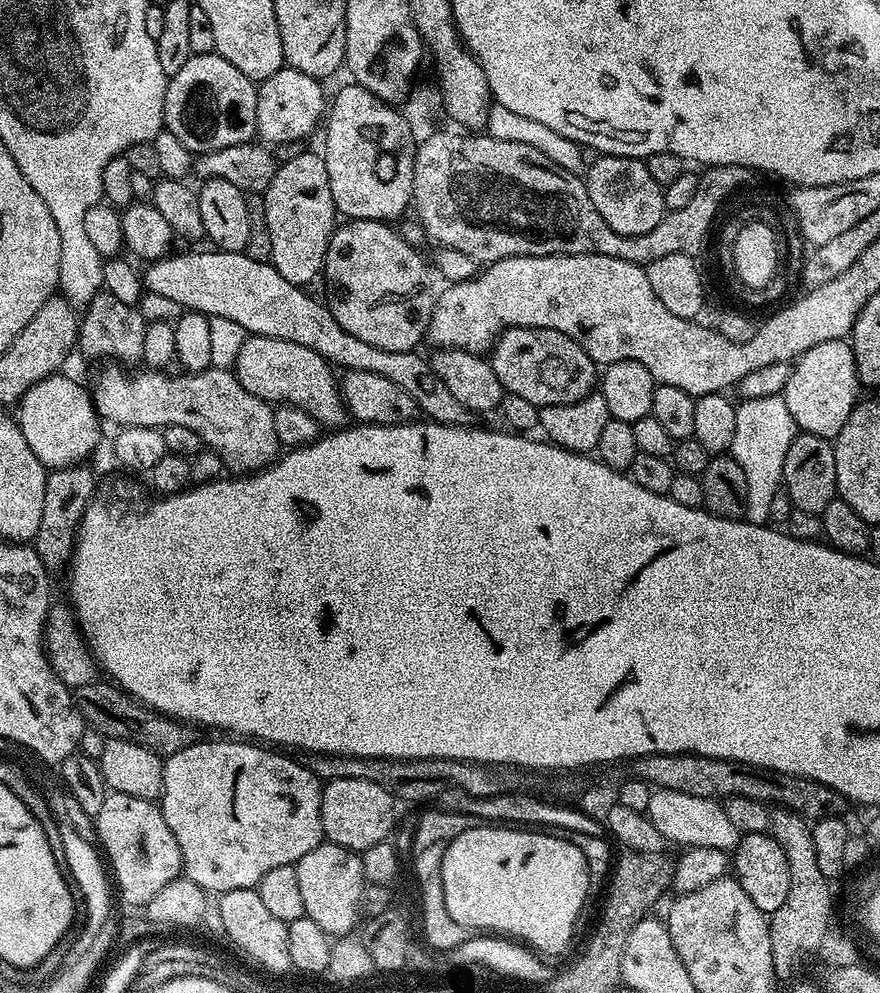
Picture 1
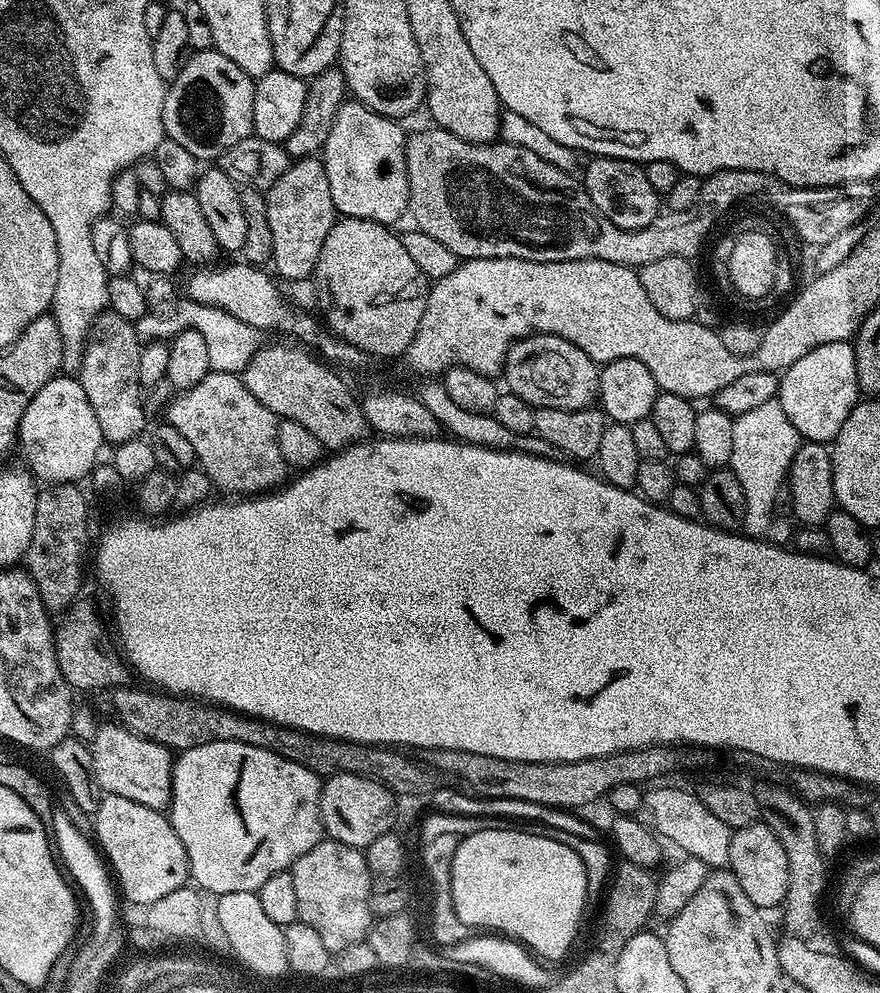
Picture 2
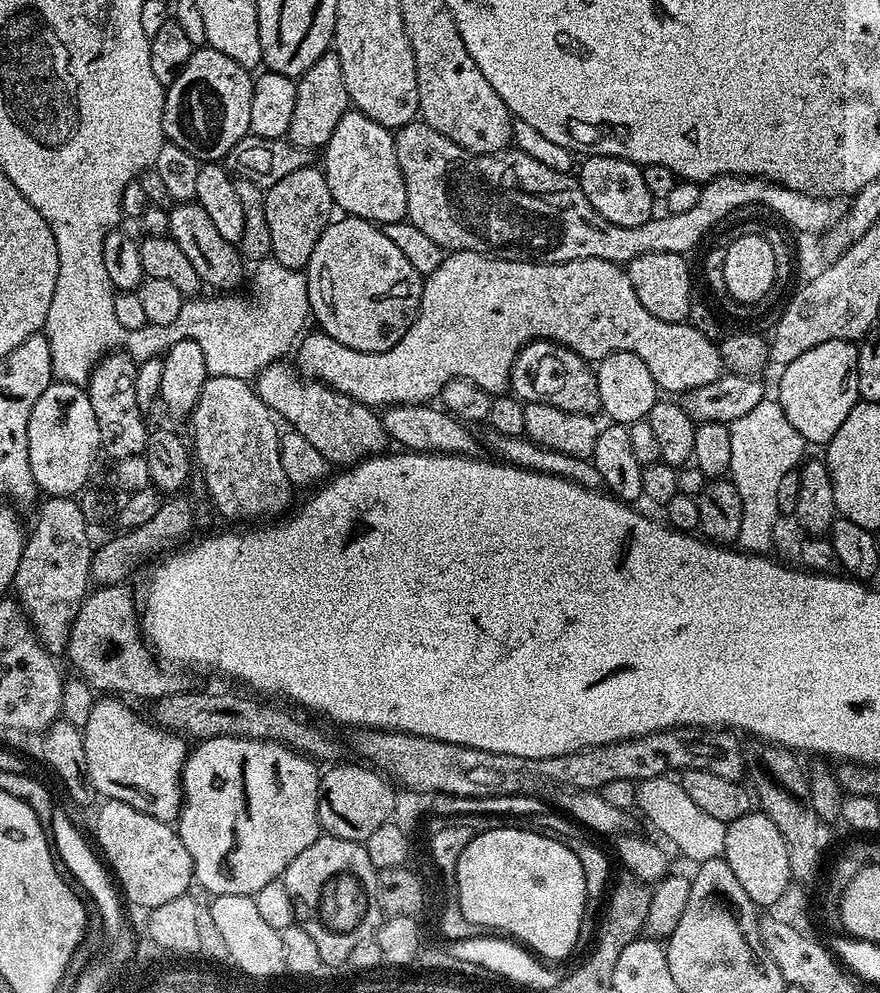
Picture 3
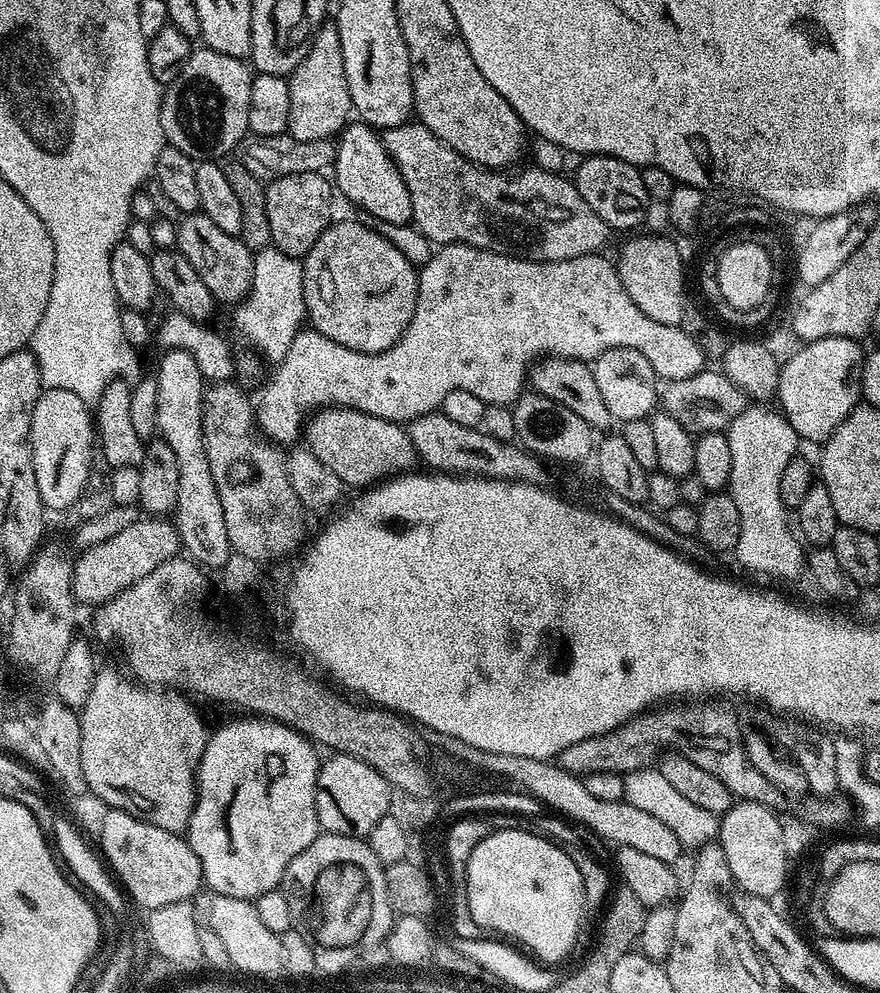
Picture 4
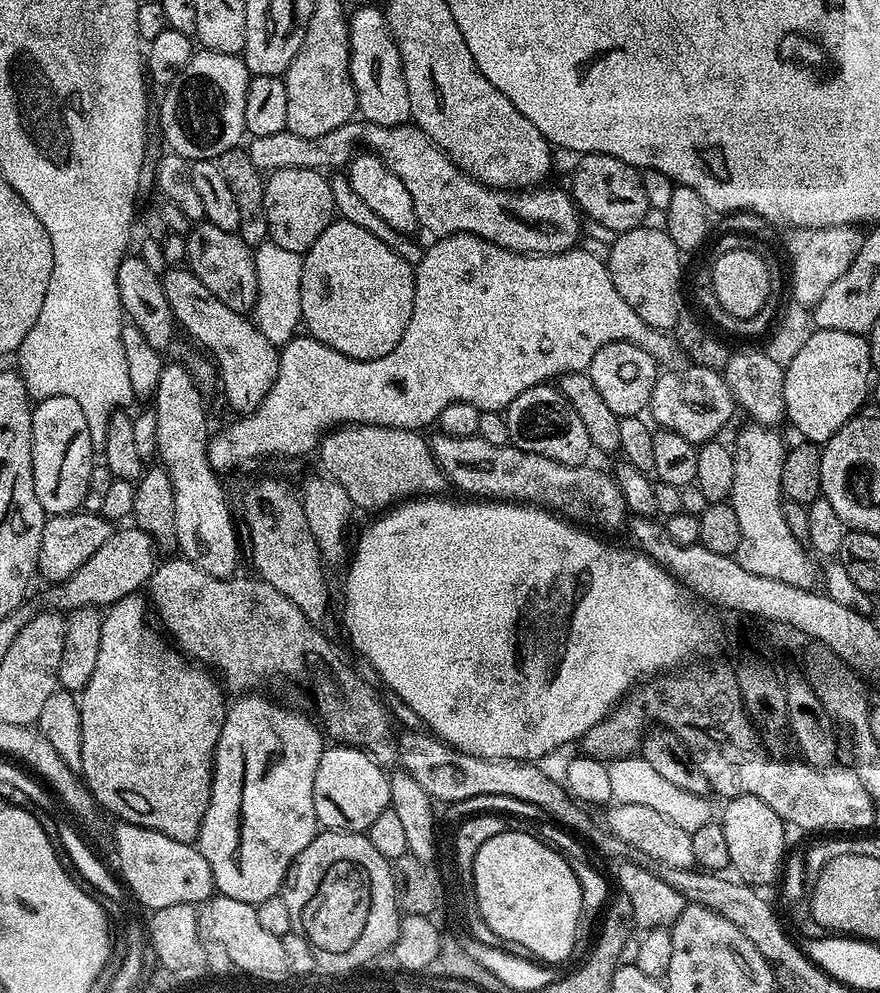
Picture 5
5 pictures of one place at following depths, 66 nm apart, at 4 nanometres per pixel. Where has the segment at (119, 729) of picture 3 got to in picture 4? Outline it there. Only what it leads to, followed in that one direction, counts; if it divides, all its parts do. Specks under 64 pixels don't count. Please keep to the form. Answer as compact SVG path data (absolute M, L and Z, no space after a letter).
M101 667L93 680L89 697L78 712L82 769L88 792L104 800L109 808L122 810L135 820L150 822L150 826L162 826L162 830L177 834L187 833L196 805L196 770L208 745L210 727L185 693L145 686L121 672Z

